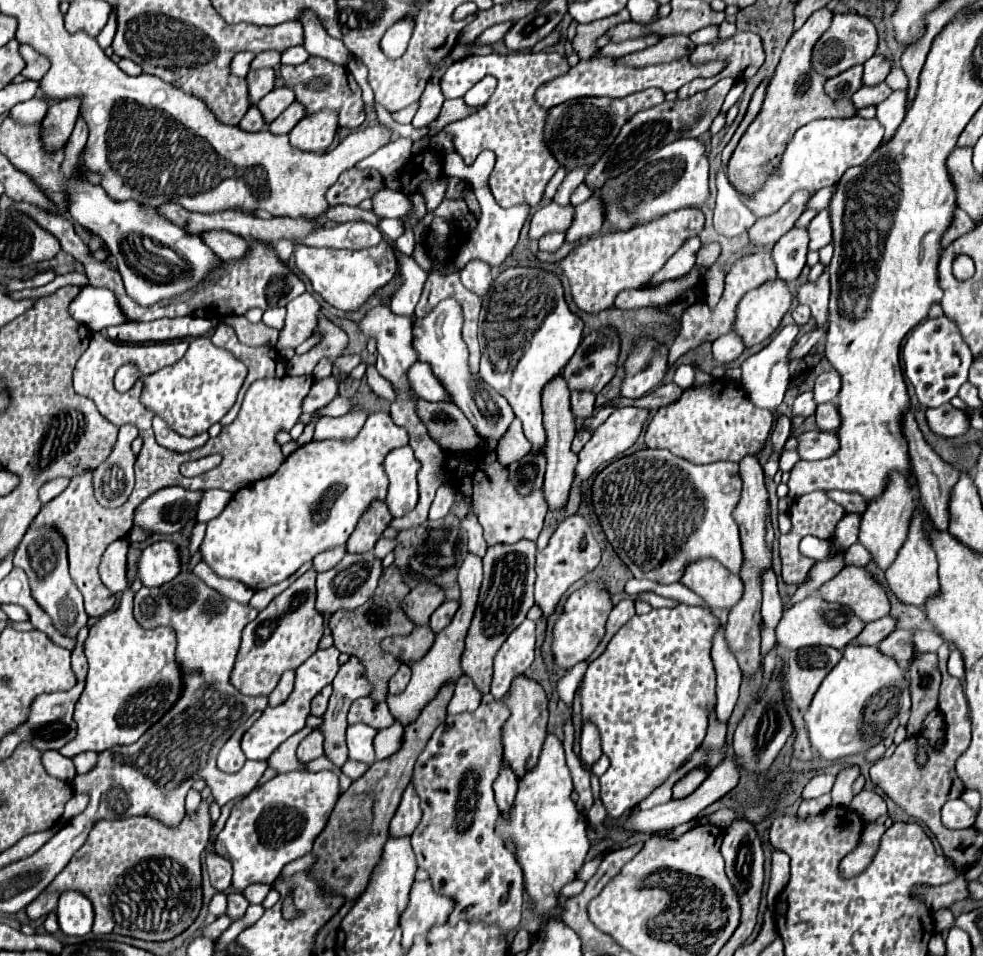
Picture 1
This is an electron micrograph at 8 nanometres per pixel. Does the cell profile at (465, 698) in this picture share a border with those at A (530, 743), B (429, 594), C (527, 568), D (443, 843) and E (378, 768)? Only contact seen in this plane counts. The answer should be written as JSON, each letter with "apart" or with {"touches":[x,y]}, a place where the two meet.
{"A":"apart","B":"apart","C":{"touches":[474,683]},"D":{"touches":[465,711]},"E":{"touches":[451,698]}}

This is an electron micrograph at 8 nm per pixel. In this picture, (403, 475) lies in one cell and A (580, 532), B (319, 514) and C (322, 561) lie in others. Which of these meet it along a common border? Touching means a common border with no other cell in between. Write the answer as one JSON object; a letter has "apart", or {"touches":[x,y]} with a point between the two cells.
{"A":"apart","B":{"touches":[385,471]},"C":"apart"}

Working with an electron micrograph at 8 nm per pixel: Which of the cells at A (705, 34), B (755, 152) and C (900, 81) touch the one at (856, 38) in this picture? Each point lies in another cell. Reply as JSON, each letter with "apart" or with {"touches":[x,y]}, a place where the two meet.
{"A":"apart","B":{"touches":[813,49]},"C":"apart"}

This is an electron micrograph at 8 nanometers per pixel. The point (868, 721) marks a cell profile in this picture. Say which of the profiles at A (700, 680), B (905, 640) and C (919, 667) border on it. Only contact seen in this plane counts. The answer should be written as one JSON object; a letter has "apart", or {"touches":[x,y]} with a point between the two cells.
{"A":"apart","B":{"touches":[890,657]},"C":{"touches":[910,692]}}

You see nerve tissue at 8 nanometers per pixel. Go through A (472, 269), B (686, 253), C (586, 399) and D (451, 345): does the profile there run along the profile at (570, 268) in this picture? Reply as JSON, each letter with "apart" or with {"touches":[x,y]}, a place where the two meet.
{"A":"apart","B":{"touches":[671,256]},"C":"apart","D":"apart"}

